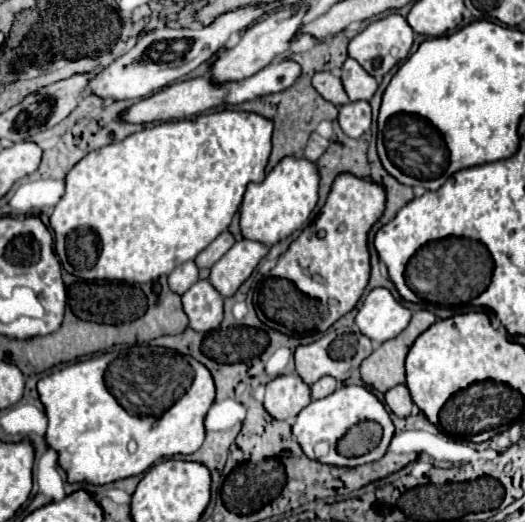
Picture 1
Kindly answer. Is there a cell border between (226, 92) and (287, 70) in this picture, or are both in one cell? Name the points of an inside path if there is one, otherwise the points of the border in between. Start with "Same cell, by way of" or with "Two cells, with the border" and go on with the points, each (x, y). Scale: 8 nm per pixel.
Same cell, by way of (270, 74)

